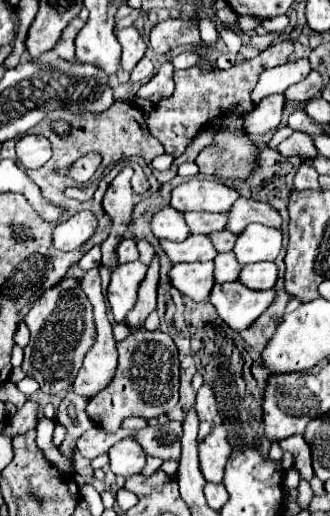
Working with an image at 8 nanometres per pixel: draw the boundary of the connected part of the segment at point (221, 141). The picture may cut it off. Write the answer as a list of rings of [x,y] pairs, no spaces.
[[[218,132],[214,140],[216,144],[204,148],[196,158],[200,172],[218,174],[224,178],[246,178],[246,174],[254,168],[254,158],[258,156],[248,136]]]

